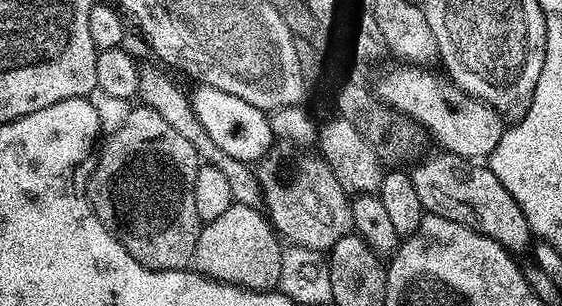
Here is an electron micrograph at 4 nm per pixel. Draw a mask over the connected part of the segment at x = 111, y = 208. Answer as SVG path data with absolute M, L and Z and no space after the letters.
M143 105L133 106L128 112L126 121L122 121L120 128L111 132L105 139L108 140L105 141L104 148L101 149L100 156L96 159L96 168L93 169L92 176L88 179L88 191L86 187L86 198L92 204L92 211L98 217L98 221L106 225L109 233L124 246L126 253L130 253L130 257L134 257L134 261L138 261L142 266L155 271L185 270L196 258L196 246L202 226L198 217L198 209L194 206L194 177L202 166L200 154L194 149L194 145L190 145L190 141L186 141L186 137L177 133L159 113L154 113L154 109Z

